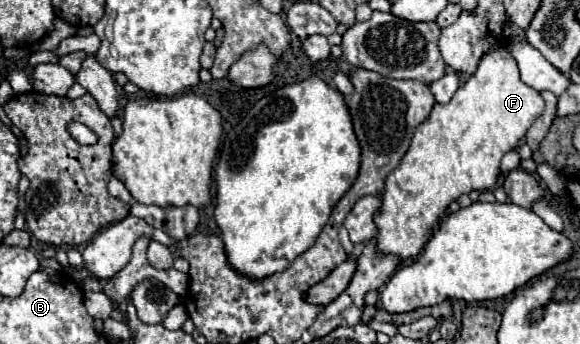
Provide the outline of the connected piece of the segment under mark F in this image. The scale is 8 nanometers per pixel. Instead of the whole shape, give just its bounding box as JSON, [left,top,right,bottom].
[375,47,543,261]

